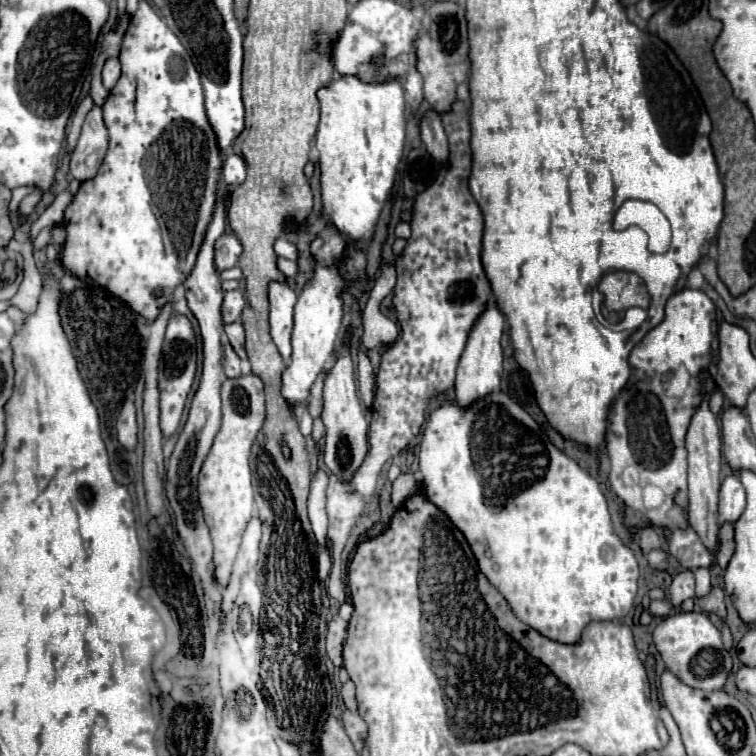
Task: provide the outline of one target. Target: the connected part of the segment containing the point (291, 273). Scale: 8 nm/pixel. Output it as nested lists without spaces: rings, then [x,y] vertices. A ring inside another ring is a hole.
[[[278,257],[277,266],[285,277],[294,277],[298,272],[298,266],[295,261],[291,261],[282,257]]]

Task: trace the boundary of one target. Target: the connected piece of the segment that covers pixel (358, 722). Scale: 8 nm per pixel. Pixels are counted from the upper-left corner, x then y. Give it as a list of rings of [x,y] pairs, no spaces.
[[[345,710],[345,712],[343,712],[343,726],[345,726],[345,732],[347,732],[347,736],[351,738],[355,750],[361,752],[363,742],[365,742],[365,738],[367,738],[365,720],[363,720],[359,714]]]

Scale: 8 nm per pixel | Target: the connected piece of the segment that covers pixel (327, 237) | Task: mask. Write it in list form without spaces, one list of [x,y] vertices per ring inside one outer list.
[[[331,226],[323,228],[317,234],[315,242],[311,244],[311,254],[317,262],[315,274],[313,274],[311,282],[307,282],[307,286],[299,294],[299,300],[295,306],[295,324],[293,324],[293,336],[291,336],[293,354],[283,372],[283,384],[281,384],[281,396],[291,410],[307,406],[311,386],[315,384],[317,376],[325,370],[325,364],[329,364],[337,334],[341,330],[343,304],[341,304],[339,292],[343,286],[343,280],[337,274],[337,268],[333,262],[343,254],[343,250],[345,250],[345,240]]]

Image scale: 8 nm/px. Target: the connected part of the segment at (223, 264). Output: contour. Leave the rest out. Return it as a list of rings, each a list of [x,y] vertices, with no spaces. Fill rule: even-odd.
[[[223,234],[215,244],[215,266],[217,270],[225,270],[237,264],[243,248],[235,234]]]

